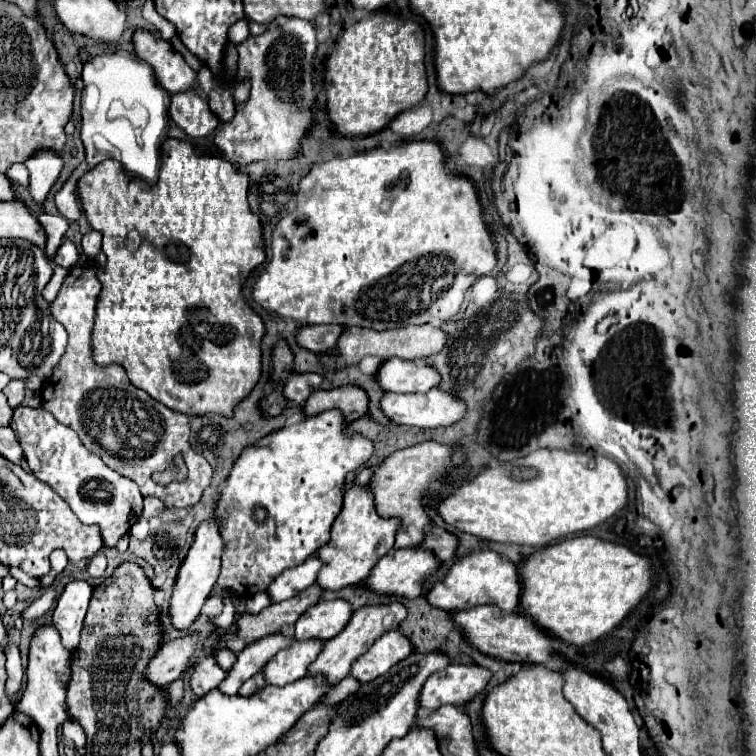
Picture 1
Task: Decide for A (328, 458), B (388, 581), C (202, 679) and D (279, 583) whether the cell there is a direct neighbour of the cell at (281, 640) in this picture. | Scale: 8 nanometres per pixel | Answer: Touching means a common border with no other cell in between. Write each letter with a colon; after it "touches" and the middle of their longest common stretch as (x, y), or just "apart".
A: apart
B: apart
C: touches (223, 681)
D: apart

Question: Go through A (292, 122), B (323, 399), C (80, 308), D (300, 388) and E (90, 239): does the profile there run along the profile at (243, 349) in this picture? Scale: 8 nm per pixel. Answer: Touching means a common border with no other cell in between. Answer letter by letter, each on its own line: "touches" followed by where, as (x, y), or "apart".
A: touches (231, 163)
B: apart
C: touches (124, 367)
D: apart
E: touches (101, 239)

